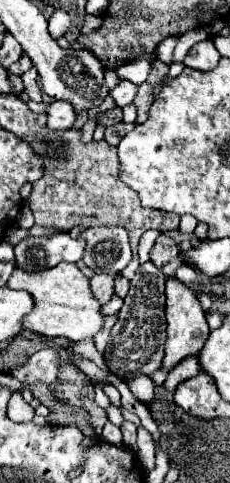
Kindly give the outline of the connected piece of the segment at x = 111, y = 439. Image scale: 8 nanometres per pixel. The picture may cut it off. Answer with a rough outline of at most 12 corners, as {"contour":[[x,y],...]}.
{"contour":[[107,421],[101,439],[118,444],[122,442],[122,433],[118,426]]}

